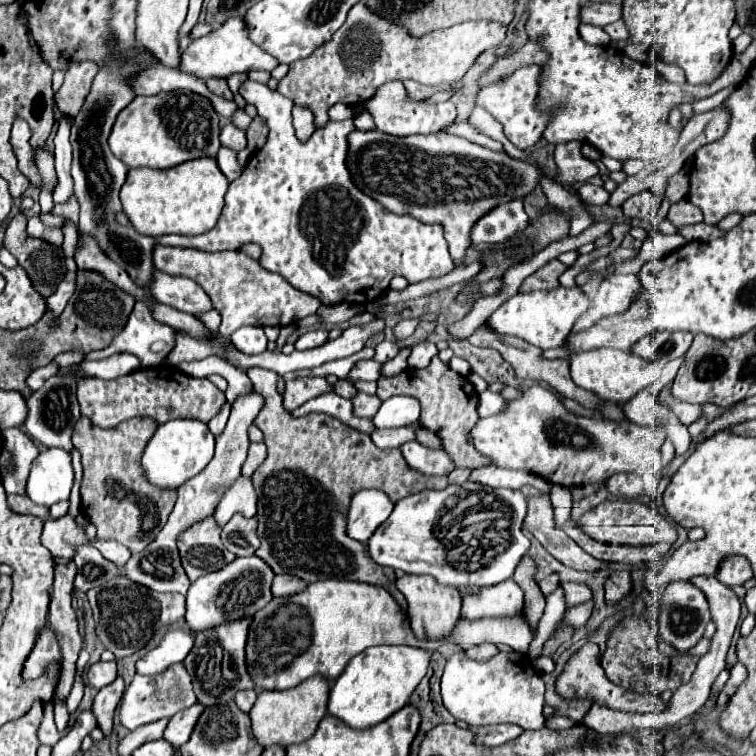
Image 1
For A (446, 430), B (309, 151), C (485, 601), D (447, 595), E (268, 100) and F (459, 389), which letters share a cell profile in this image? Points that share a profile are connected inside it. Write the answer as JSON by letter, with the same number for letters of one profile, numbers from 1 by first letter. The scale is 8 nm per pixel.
{"A":1,"B":2,"C":3,"D":4,"E":2,"F":1}

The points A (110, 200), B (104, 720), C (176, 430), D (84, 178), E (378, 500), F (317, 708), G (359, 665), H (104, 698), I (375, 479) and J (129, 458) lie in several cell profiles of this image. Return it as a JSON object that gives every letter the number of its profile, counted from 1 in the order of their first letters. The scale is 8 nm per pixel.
{"A":1,"B":2,"C":3,"D":1,"E":4,"F":5,"G":6,"H":2,"I":7,"J":8}

